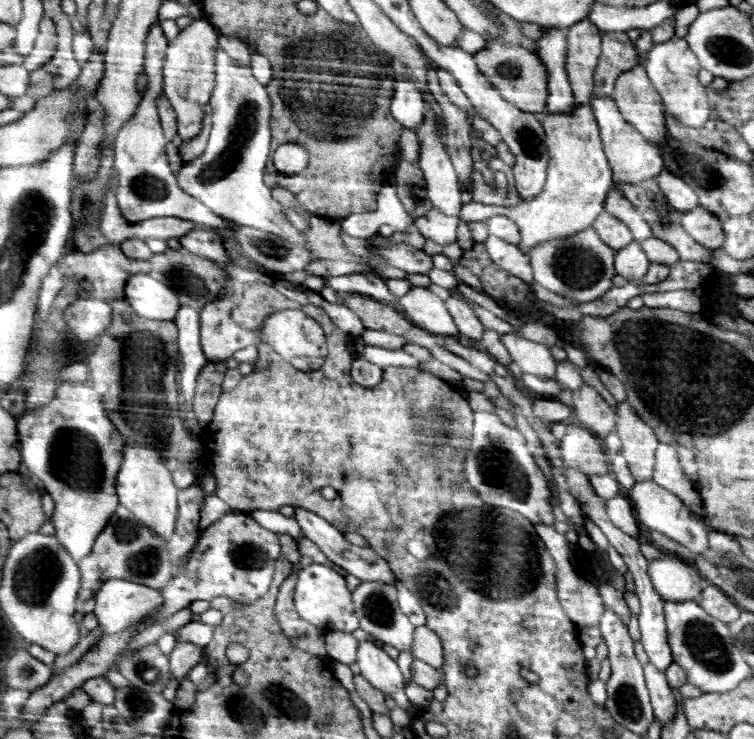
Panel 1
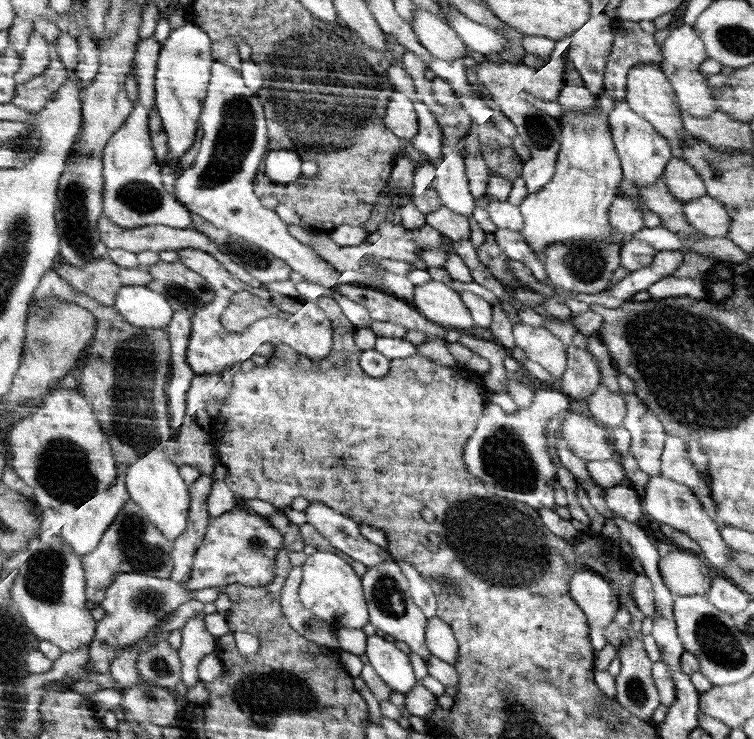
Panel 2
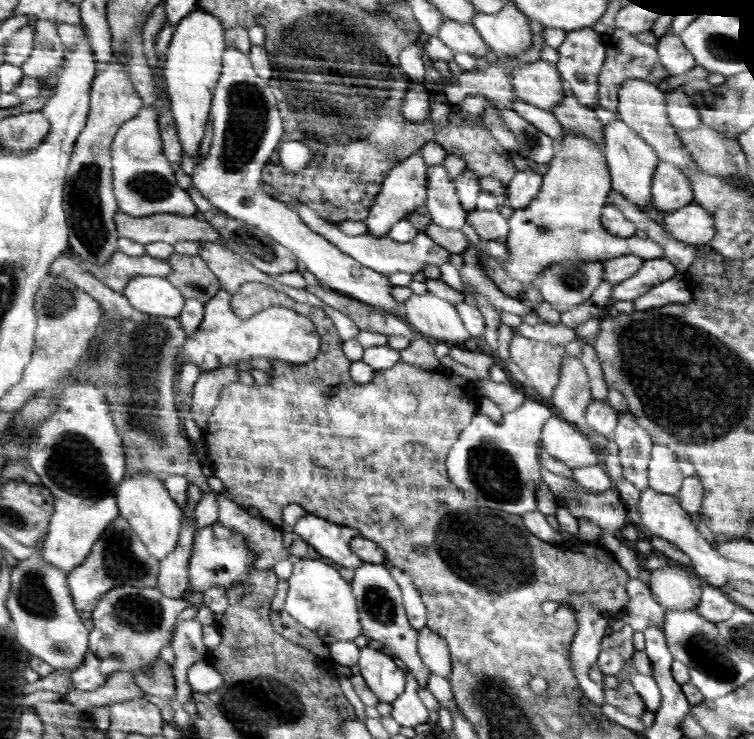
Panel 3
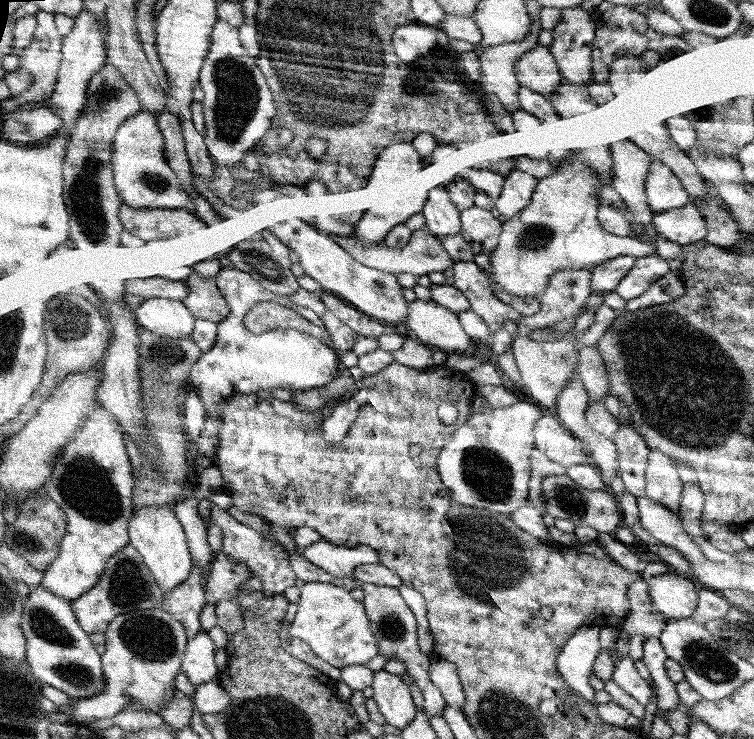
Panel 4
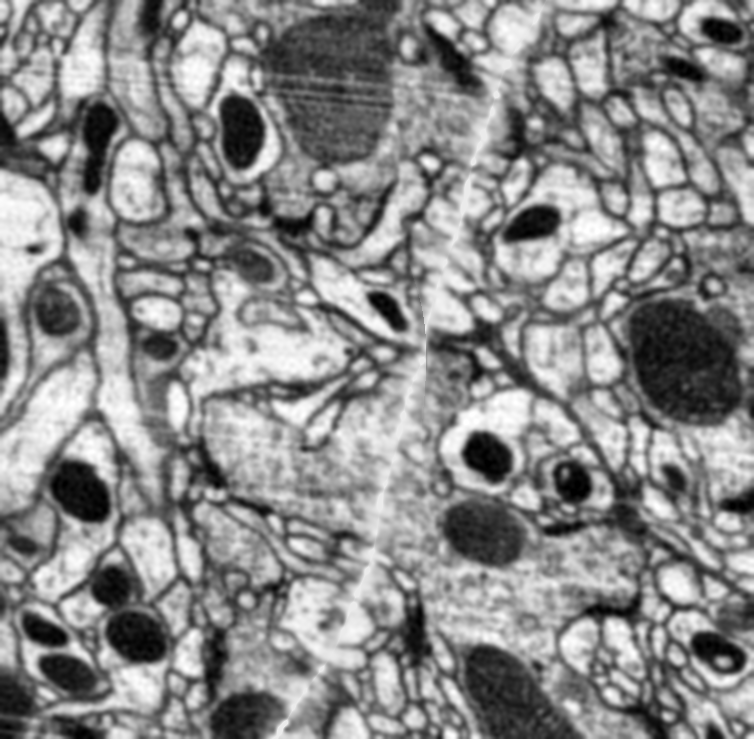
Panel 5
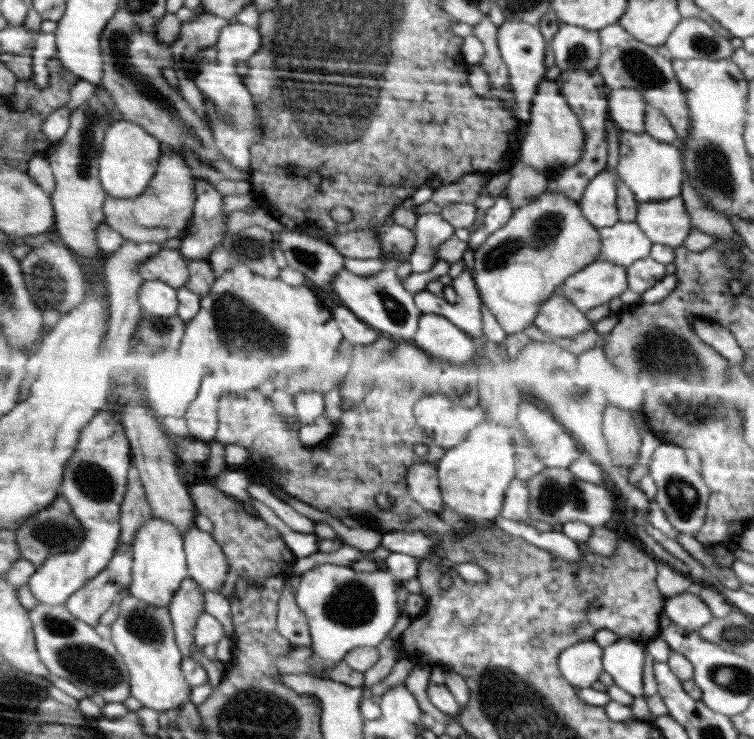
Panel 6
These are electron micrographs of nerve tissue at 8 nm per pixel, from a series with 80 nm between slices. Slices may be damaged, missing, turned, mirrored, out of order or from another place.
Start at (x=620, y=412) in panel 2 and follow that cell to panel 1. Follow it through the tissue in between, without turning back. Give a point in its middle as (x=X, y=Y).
(x=590, y=410)

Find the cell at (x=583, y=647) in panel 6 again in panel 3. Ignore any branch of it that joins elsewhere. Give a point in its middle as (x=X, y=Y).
(x=592, y=624)

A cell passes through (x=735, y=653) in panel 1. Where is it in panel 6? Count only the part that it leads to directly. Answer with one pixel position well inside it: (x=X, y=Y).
(x=728, y=683)

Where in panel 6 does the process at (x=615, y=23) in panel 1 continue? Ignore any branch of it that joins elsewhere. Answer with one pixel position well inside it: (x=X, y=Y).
(x=653, y=20)

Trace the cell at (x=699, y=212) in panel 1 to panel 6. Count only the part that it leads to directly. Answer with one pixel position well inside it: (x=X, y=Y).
(x=666, y=222)

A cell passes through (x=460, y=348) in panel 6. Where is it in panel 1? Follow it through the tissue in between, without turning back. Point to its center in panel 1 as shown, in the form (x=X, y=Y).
(x=424, y=309)

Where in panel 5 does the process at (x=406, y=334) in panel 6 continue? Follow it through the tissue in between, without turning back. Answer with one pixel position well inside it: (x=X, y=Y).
(x=384, y=312)

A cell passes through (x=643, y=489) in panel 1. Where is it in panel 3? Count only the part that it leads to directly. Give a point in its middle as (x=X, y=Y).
(x=663, y=516)

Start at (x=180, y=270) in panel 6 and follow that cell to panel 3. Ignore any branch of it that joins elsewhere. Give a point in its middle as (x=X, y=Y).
(x=123, y=268)

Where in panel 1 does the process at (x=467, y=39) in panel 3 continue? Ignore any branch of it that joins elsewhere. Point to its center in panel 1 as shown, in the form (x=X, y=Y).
(x=437, y=19)

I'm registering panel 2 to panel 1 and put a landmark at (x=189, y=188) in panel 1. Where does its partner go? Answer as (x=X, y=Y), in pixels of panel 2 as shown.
(x=179, y=198)

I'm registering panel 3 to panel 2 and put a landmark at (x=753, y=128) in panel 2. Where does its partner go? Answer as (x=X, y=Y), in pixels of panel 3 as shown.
(x=743, y=138)

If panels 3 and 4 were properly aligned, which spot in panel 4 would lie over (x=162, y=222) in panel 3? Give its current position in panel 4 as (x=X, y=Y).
(x=165, y=219)

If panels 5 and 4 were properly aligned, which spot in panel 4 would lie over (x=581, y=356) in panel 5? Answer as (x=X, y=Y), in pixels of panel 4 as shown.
(x=577, y=374)

